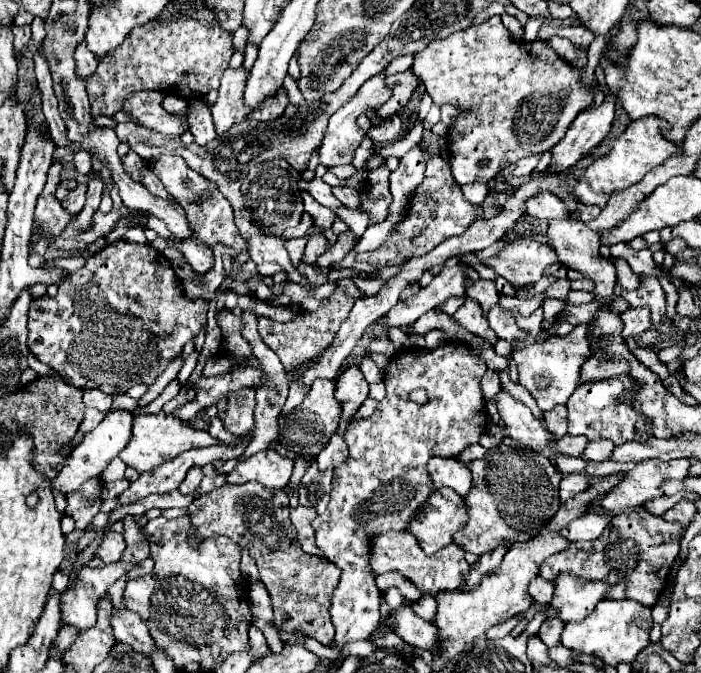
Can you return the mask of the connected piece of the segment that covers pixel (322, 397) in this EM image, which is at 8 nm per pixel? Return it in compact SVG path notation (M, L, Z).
M315 380L311 384L311 392L305 396L305 400L285 416L279 416L279 442L297 454L309 454L317 456L331 440L331 436L339 428L339 416L341 416L341 404L335 398L335 382L333 380Z

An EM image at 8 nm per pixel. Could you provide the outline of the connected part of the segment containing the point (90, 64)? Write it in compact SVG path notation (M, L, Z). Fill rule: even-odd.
M81 42L81 44L75 48L75 62L77 62L77 78L81 78L81 80L85 80L85 82L87 82L89 76L95 74L97 64L99 64L97 58L87 50L87 44L85 44L85 42Z

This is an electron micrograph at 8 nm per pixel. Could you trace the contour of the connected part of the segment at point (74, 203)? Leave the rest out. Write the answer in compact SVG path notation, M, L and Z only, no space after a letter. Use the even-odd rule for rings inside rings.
M78 184L77 189L70 192L67 200L63 200L63 208L65 208L69 214L77 214L77 212L84 207L86 192L87 185Z

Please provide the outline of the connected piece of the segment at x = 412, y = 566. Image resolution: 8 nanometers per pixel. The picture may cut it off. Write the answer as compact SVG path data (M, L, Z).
M395 532L395 534L381 534L375 536L371 542L371 566L375 574L385 574L391 570L399 570L403 576L407 576L421 594L437 594L443 590L457 590L467 578L471 564L465 560L465 550L461 546L447 546L447 550L441 550L437 556L427 556L417 538L411 532Z

